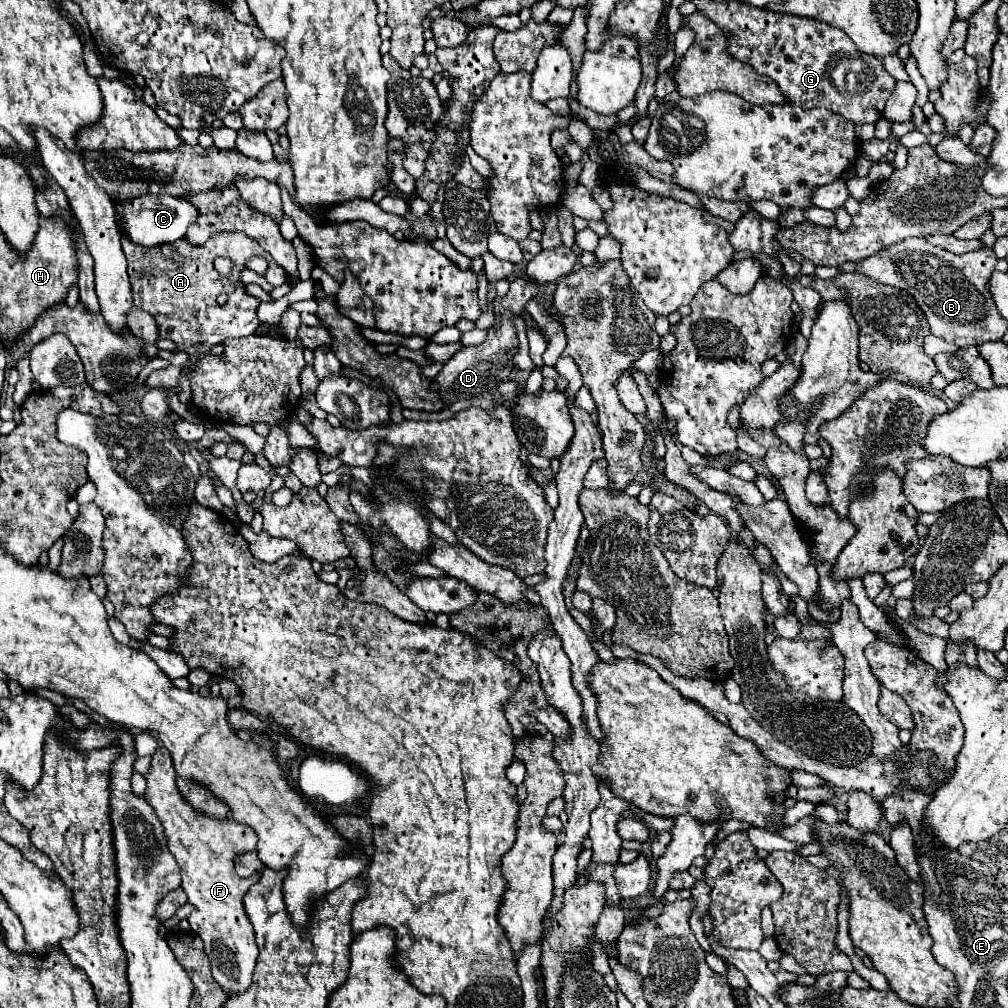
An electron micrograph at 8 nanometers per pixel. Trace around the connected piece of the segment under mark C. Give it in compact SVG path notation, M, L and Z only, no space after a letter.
M136 196L116 204L114 208L116 208L116 222L120 226L120 232L134 244L146 248L158 244L172 244L184 238L188 226L198 218L198 210L188 200L174 196Z

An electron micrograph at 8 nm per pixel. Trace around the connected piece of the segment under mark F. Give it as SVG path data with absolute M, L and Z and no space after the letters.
M162 744L152 754L150 770L144 774L144 778L144 798L162 822L168 850L180 866L180 888L186 892L188 902L194 906L194 912L188 916L190 928L204 942L214 980L222 984L226 994L242 992L250 986L256 966L254 930L244 912L242 898L248 892L250 884L258 882L258 874L252 874L250 878L240 878L234 872L234 856L254 850L258 836L246 824L234 820L214 820L210 816L202 816L202 812L198 812L196 808L190 808L190 804L186 804L186 800L182 800L182 794L178 792L172 758Z

